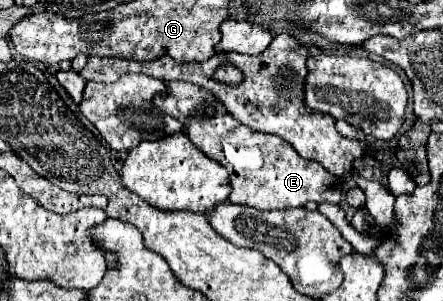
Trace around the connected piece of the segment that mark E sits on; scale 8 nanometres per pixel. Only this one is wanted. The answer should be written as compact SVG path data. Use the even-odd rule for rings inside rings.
M170 82L166 94L158 94L154 104L162 108L166 114L174 116L184 124L186 134L198 146L198 150L206 152L208 158L216 160L228 170L230 178L230 196L232 204L246 204L258 210L276 210L276 208L296 208L306 202L332 202L340 204L342 182L316 160L306 160L298 156L298 152L284 138L274 134L262 134L250 130L248 126L238 124L226 108L214 98L210 92L198 88L188 82Z

